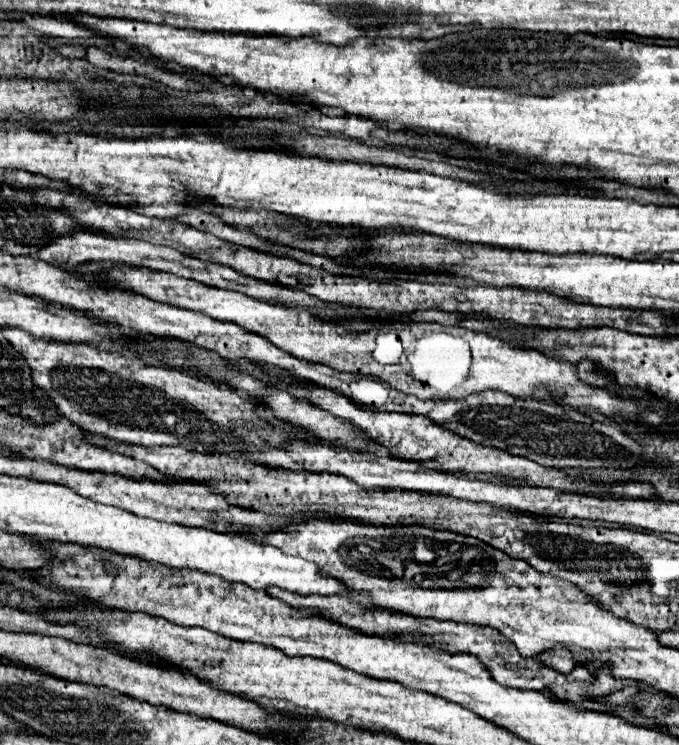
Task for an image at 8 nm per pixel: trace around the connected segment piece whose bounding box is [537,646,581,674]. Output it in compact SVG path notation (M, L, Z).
M555 646L551 650L545 650L541 654L537 654L537 658L547 664L549 668L561 672L561 674L569 674L575 666L579 666L581 662L575 660L575 656L571 652L567 652L565 646Z

